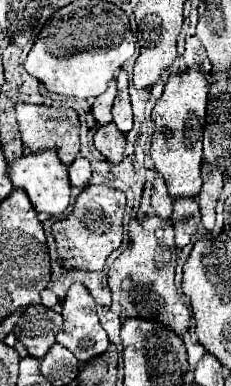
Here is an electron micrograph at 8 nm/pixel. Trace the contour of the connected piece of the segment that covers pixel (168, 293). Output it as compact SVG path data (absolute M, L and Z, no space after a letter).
M158 216L132 218L128 224L128 248L108 268L108 286L112 290L112 312L120 318L136 316L144 320L156 320L184 336L190 322L190 310L186 300L174 286L174 230L172 222Z

